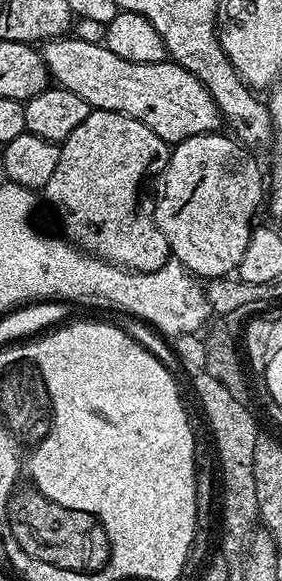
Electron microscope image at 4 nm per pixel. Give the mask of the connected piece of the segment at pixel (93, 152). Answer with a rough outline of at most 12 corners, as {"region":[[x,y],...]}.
{"region":[[94,109],[43,197],[64,236],[146,273],[170,260],[141,180],[170,142]]}

